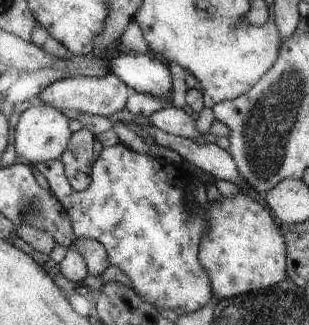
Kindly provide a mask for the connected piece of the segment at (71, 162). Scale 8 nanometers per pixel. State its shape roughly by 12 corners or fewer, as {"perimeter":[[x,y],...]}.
{"perimeter":[[74,132],[60,155],[76,191],[92,183],[97,158],[95,135]]}

